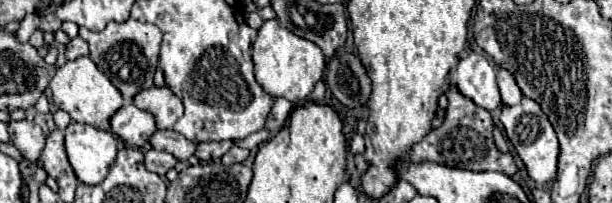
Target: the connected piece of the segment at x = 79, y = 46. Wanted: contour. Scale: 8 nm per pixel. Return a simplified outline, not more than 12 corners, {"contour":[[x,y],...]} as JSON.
{"contour":[[83,38],[67,44],[67,60],[89,56],[89,46]]}

